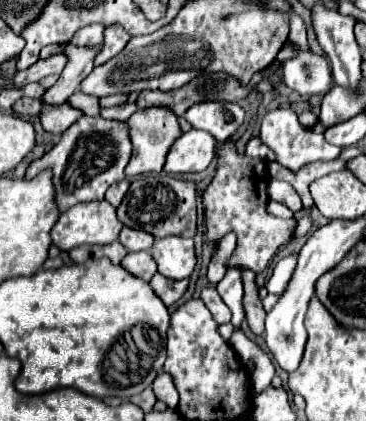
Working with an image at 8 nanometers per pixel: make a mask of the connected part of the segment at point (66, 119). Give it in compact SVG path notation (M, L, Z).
M67 102L59 104L59 106L43 104L39 120L41 120L41 126L43 126L45 132L63 134L73 122L77 122L77 118L81 118L81 114L83 114L81 110L69 106Z

